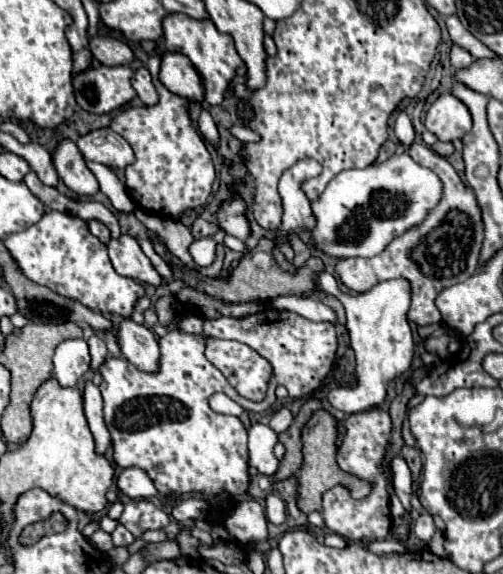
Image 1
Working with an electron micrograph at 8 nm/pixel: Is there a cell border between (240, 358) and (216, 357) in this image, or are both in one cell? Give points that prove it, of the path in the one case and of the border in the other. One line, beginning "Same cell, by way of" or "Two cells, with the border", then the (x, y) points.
Same cell, by way of (230, 361)

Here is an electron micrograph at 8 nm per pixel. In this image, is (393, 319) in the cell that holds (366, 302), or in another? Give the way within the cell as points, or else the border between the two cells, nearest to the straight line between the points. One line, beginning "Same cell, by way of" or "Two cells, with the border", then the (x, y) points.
Same cell, by way of (390, 303)

